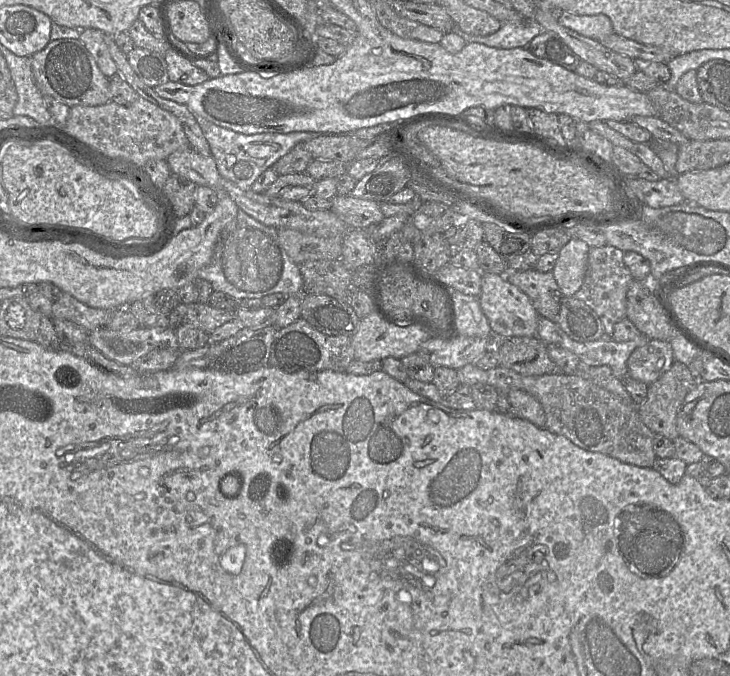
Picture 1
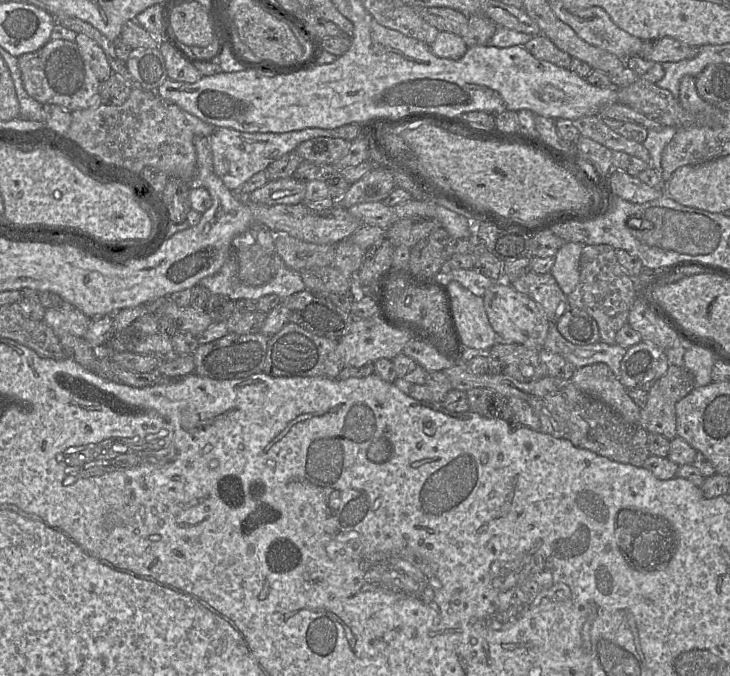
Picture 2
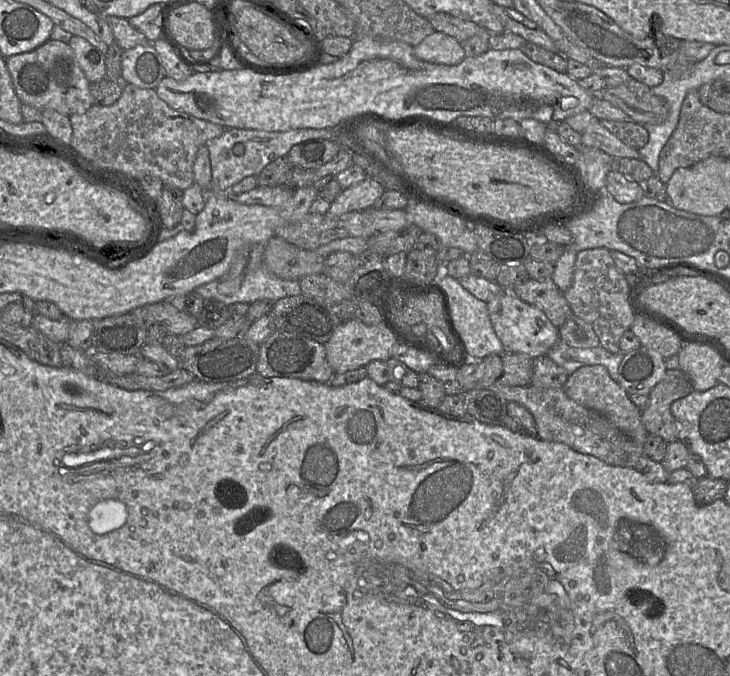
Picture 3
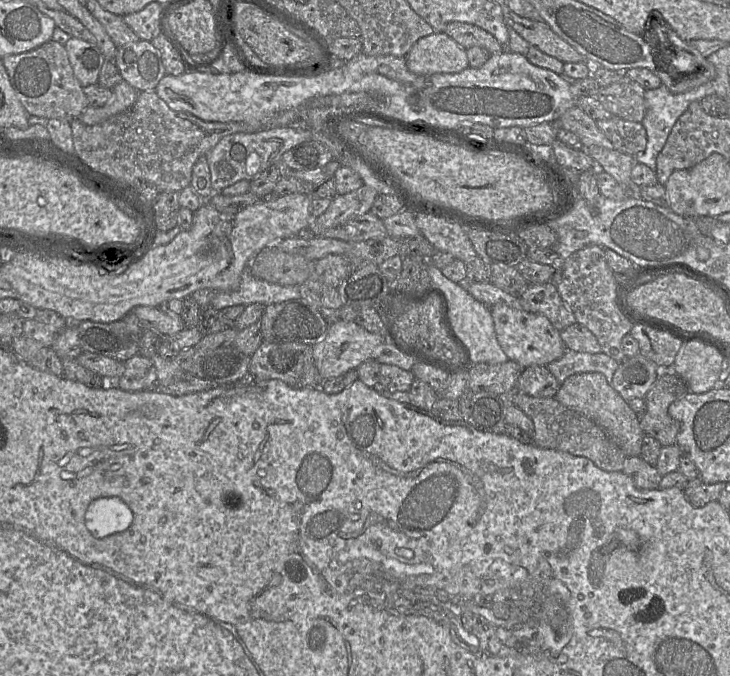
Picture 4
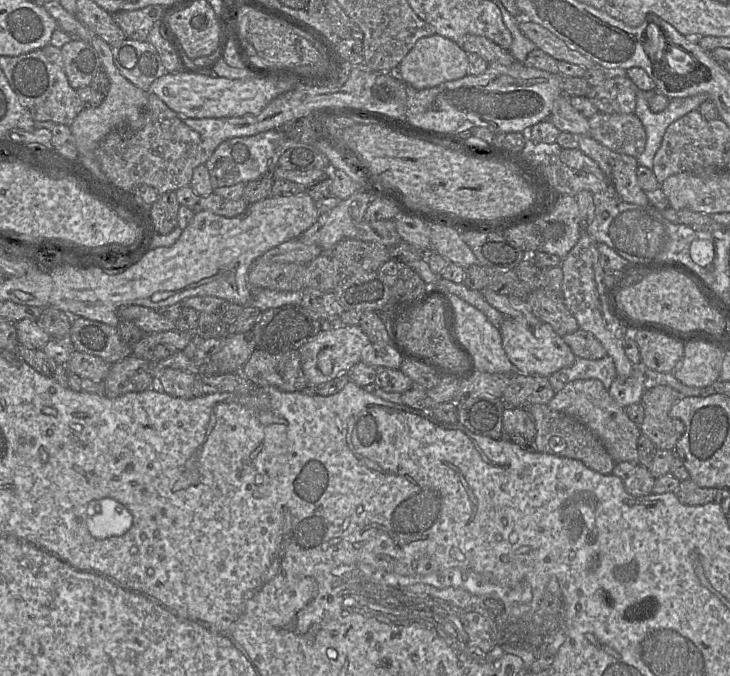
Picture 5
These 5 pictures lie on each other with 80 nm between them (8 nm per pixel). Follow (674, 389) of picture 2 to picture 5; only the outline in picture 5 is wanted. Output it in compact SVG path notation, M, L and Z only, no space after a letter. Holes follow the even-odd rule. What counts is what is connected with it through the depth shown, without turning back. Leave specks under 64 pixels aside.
M665 385L645 390L642 395L640 403L644 408L645 416L640 431L659 450L672 451L684 433L684 423L669 415L671 406L680 398L685 397Z

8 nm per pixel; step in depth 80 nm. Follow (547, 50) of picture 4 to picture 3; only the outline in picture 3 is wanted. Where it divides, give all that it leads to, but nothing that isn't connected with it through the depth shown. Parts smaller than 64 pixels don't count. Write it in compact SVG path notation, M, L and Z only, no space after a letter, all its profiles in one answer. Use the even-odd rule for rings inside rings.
M493 3L492 12L498 17L505 31L517 34L526 41L541 46L548 51L559 53L553 40L535 22L525 17L515 8Z

